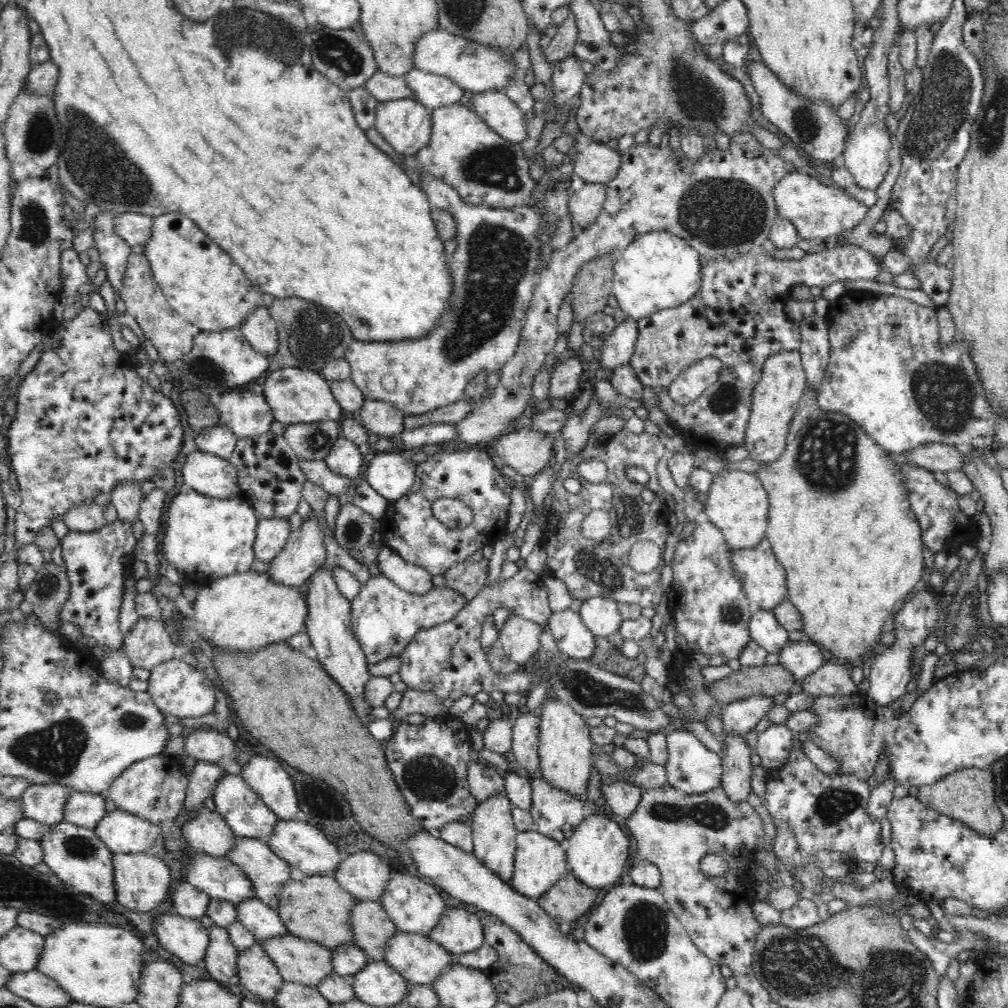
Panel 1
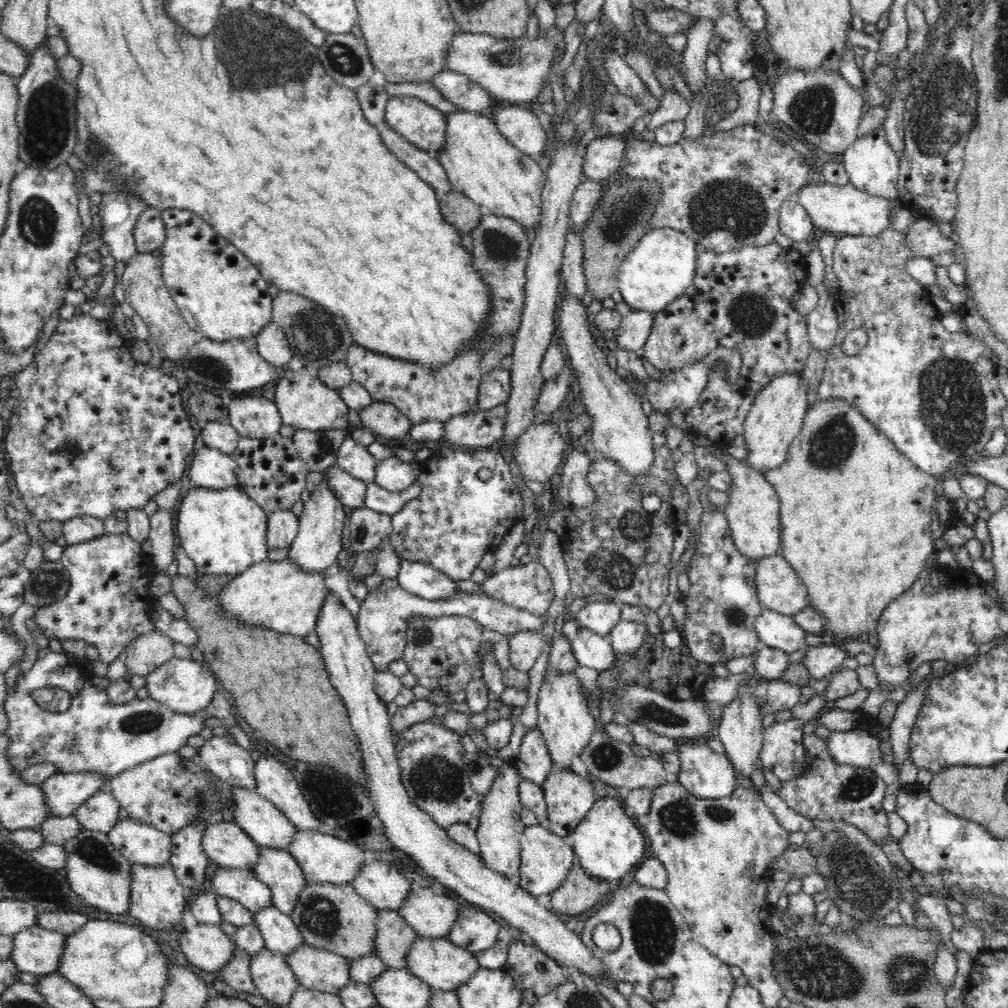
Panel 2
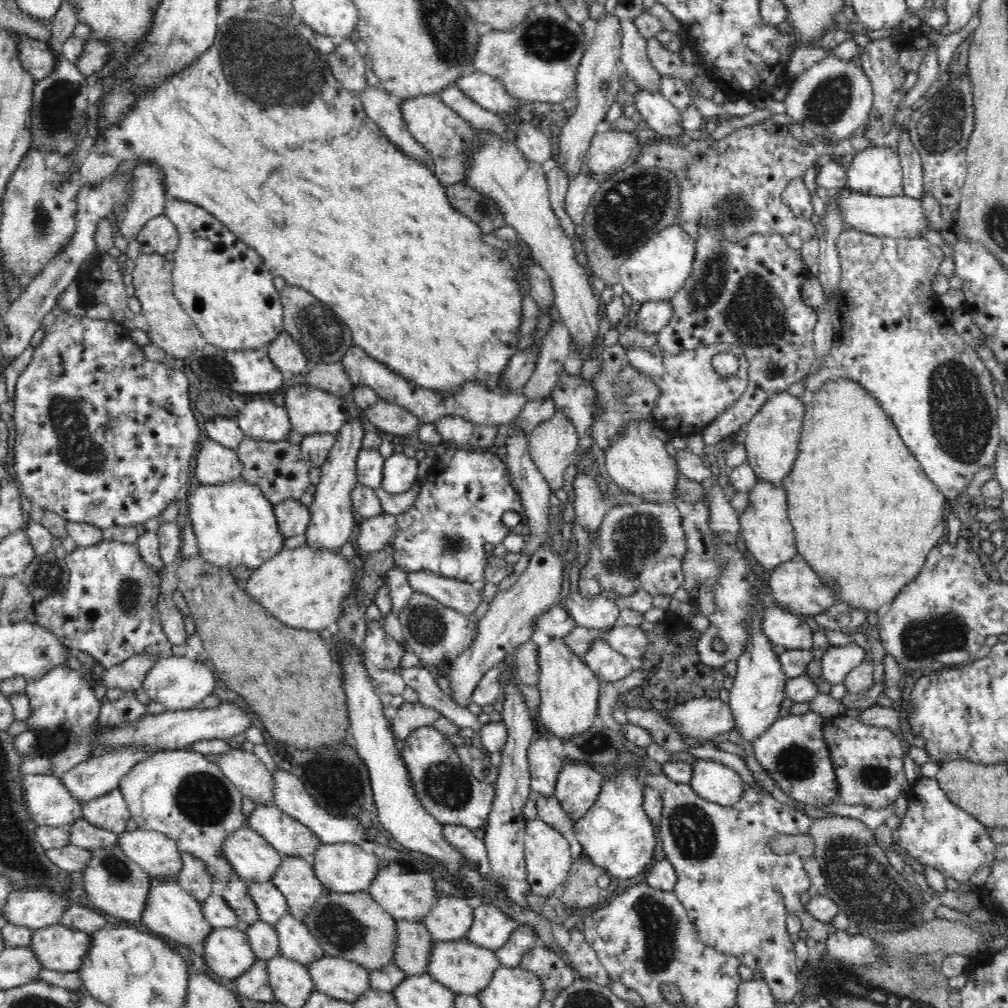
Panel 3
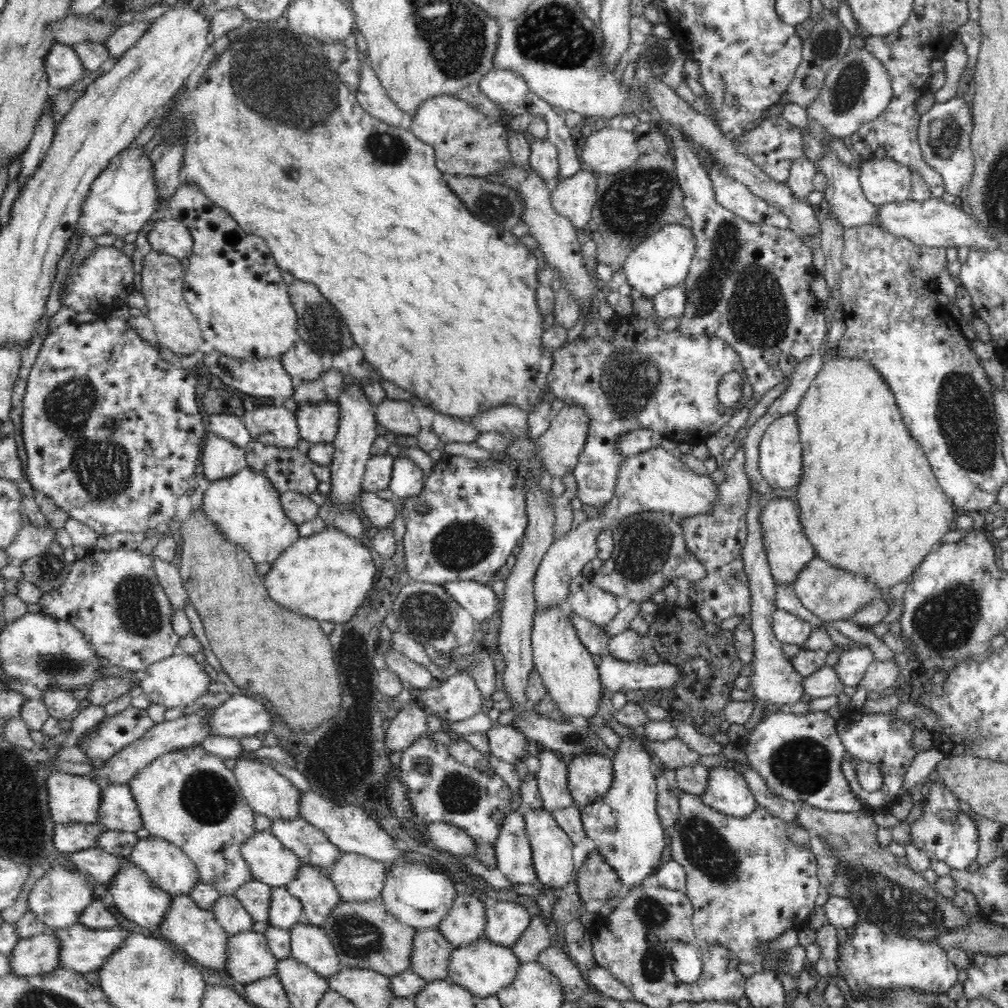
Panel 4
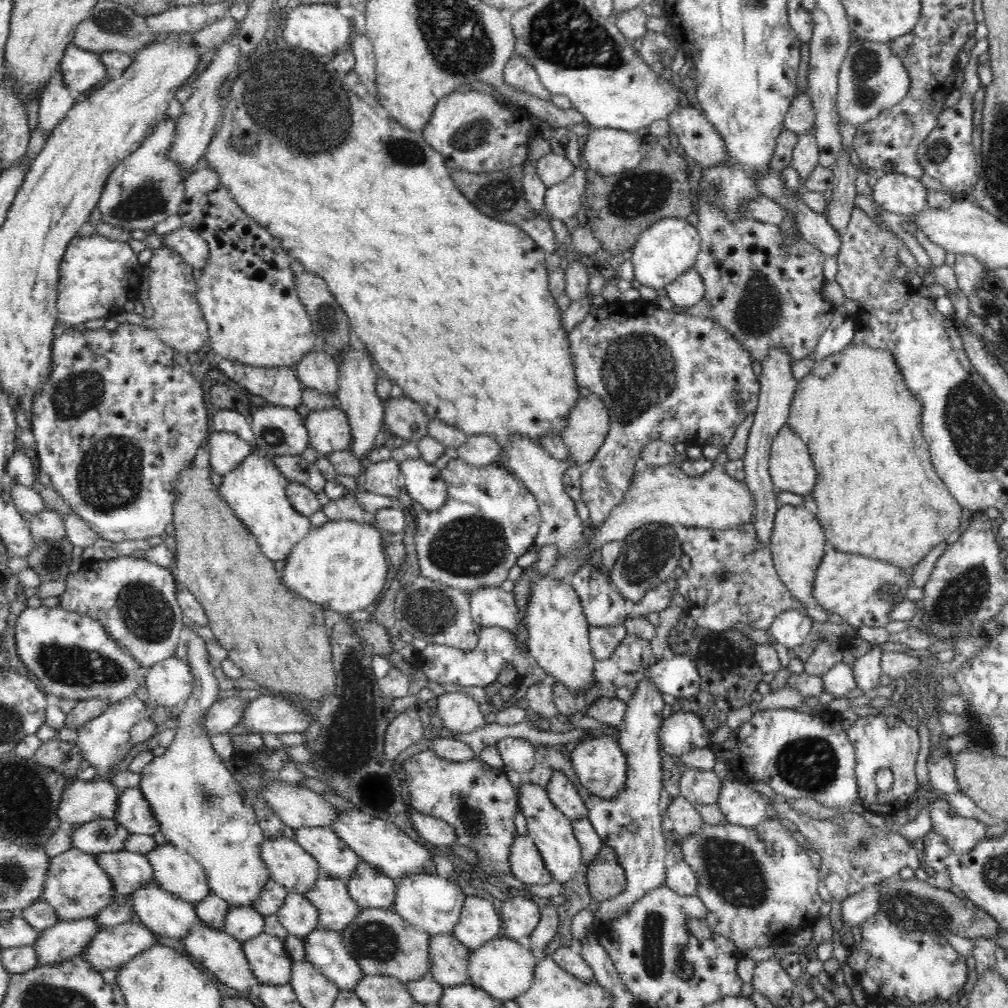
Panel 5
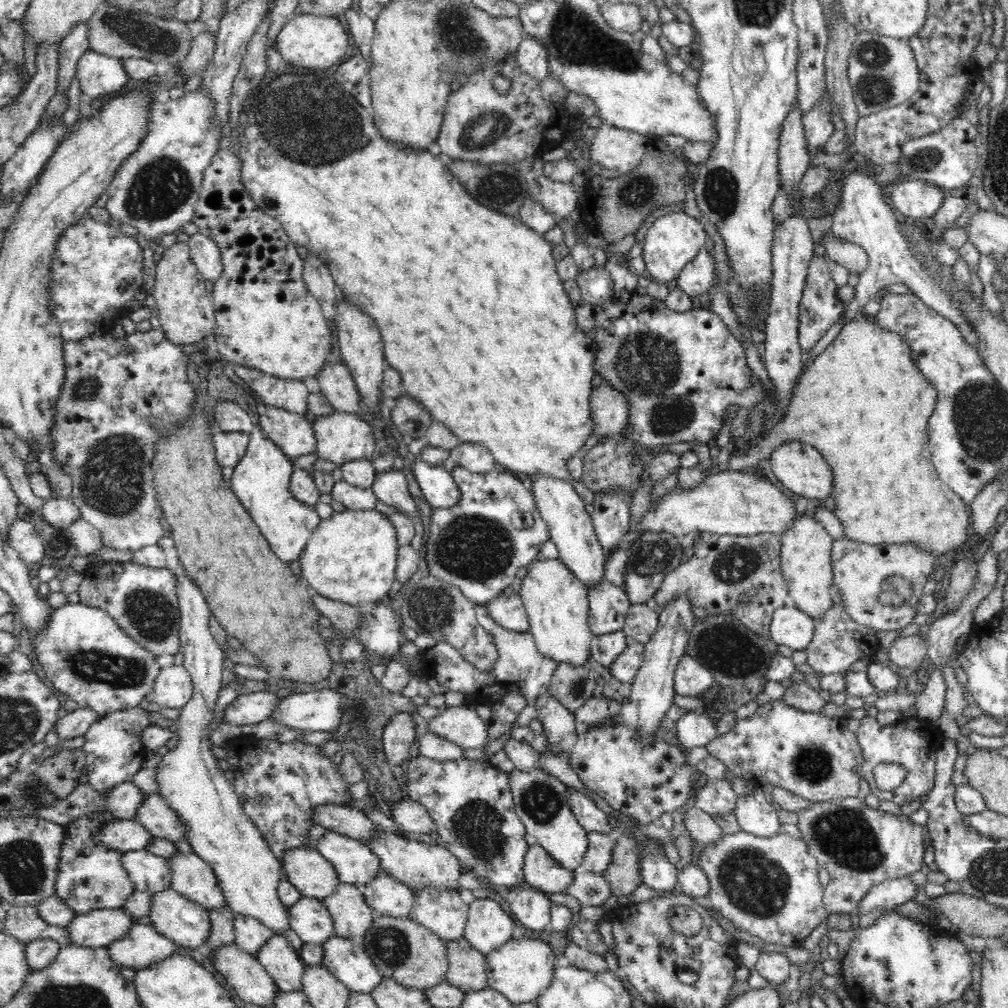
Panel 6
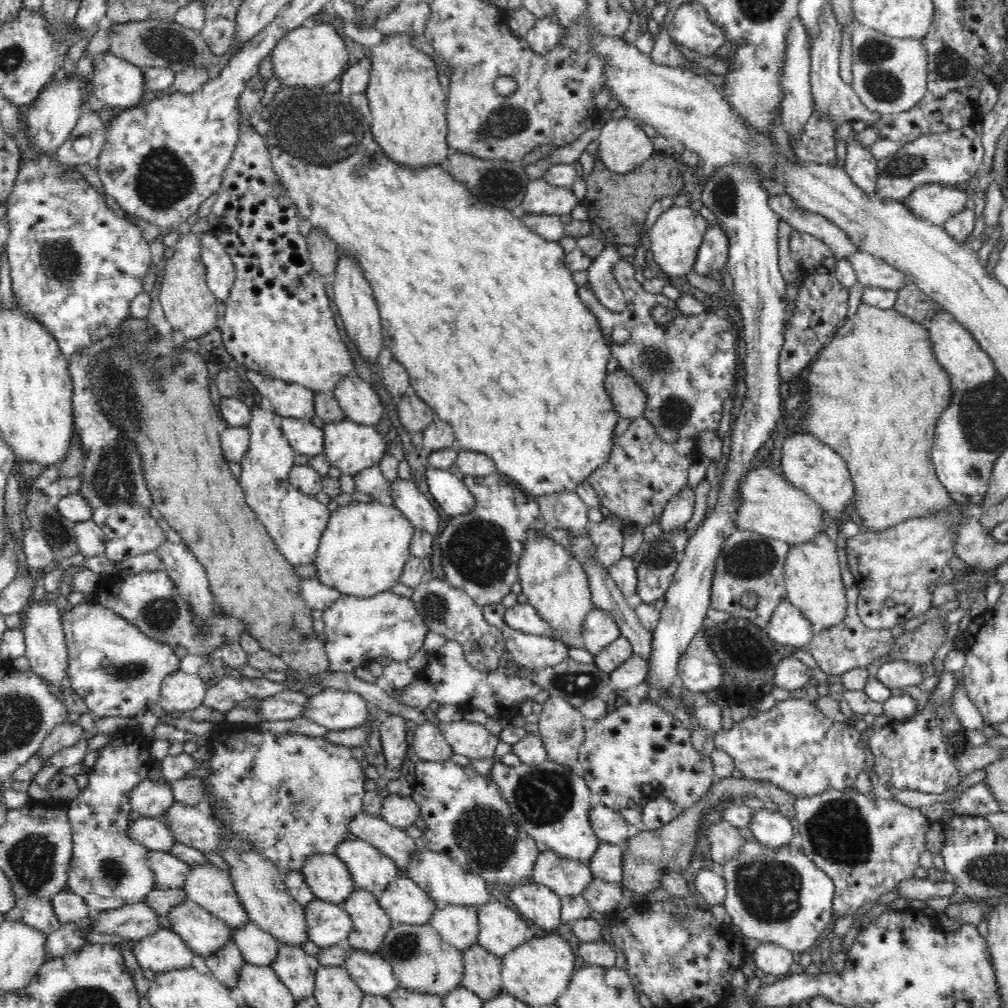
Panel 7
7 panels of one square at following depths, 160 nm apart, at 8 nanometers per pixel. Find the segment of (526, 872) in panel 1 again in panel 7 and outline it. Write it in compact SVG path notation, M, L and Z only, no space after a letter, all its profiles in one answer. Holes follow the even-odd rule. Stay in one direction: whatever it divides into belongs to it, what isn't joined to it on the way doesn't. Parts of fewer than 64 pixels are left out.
M495 758L491 774L509 804L513 818L521 823L534 842L542 842L547 850L562 858L588 864L600 840L590 827L590 789L580 772L575 773L550 760L538 766L505 766L499 758Z

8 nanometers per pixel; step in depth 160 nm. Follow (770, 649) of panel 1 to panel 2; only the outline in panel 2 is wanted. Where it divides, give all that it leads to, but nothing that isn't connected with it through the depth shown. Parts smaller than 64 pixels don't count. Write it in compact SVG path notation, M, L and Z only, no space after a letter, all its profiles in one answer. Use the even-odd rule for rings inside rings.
M764 608L755 621L755 633L761 644L784 653L808 651L807 633L796 625L791 616Z

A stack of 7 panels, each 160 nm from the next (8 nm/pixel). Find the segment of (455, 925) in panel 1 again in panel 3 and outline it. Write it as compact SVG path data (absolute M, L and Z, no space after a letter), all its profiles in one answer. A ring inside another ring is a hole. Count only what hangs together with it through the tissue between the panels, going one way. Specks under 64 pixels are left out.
M483 902L473 910L473 921L463 938L476 946L494 951L506 944L514 932L514 920L489 902Z

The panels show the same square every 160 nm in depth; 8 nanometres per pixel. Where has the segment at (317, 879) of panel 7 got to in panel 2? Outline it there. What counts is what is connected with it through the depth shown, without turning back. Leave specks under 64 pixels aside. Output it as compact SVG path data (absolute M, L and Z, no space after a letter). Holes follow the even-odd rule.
M229 818L206 825L200 842L204 853L220 867L252 869L260 858L259 844Z

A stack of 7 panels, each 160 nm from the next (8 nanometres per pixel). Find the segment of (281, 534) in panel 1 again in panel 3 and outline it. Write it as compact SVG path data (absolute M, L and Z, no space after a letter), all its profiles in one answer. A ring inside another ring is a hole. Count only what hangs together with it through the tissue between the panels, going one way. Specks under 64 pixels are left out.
M294 499L283 500L273 507L278 531L284 540L304 534L309 522L308 507Z

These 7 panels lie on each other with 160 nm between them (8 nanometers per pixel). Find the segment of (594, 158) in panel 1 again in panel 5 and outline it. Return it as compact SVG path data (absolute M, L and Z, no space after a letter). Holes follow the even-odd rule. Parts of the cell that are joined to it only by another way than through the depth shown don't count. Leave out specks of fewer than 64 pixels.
M598 128L589 131L581 159L598 177L633 170L641 162L642 138L636 131Z

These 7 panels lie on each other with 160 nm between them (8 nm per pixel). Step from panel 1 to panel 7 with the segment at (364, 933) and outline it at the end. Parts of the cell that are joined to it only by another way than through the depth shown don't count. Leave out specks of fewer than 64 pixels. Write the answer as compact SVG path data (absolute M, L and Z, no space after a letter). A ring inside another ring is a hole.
M478 944L462 950L464 972L460 978L460 986L478 995L482 1000L488 1000L501 991L499 956L489 953Z

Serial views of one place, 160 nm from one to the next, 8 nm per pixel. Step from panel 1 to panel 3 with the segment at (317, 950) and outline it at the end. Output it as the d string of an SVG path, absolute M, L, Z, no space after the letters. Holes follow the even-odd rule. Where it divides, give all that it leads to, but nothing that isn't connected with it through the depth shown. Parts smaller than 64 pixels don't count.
M322 956L322 958L316 958L316 960L308 962L308 964L304 964L304 967L308 969L308 973L312 977L314 990L327 994L329 997L337 998L338 1000L352 1003L356 1000L356 996L360 992L364 992L364 990L369 988L368 970L355 961L334 956Z

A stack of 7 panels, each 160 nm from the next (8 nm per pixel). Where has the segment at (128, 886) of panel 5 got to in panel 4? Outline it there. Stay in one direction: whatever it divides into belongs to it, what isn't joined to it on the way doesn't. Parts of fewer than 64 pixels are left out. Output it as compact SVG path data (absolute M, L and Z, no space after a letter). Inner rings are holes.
M98 846L64 853L64 860L70 861L79 871L88 873L92 881L101 882L104 887L108 887L108 882L120 868L120 858Z

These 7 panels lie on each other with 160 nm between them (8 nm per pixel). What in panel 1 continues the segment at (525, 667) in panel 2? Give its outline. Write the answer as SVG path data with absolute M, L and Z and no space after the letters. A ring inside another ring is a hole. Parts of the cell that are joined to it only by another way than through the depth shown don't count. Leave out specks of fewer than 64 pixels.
M510 612L510 614L508 614L508 618L505 620L505 624L500 627L499 642L503 647L504 653L506 653L506 655L508 655L513 662L516 662L516 664L521 667L525 667L527 664L529 664L532 656L541 646L539 636L542 630L542 626L534 624L530 622L530 620L524 619L517 614Z

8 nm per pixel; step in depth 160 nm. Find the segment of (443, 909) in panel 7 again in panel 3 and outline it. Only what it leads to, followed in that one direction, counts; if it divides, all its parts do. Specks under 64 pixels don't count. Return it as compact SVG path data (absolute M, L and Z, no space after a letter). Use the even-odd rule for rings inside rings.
M388 861L382 868L376 870L376 876L372 878L368 893L372 900L376 901L385 912L388 912L395 920L408 920L420 922L432 909L432 902L436 902L438 889L428 873L406 870L400 866L400 862Z

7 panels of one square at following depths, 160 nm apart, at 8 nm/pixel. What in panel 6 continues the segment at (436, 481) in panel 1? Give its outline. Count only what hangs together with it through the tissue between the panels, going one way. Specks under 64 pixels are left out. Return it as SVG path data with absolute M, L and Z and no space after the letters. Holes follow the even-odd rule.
M456 465L451 473L461 492L460 500L448 508L432 507L425 561L430 575L459 588L472 602L486 604L512 584L516 572L522 566L532 562L534 554L549 539L548 527L523 477L500 467L474 474Z

